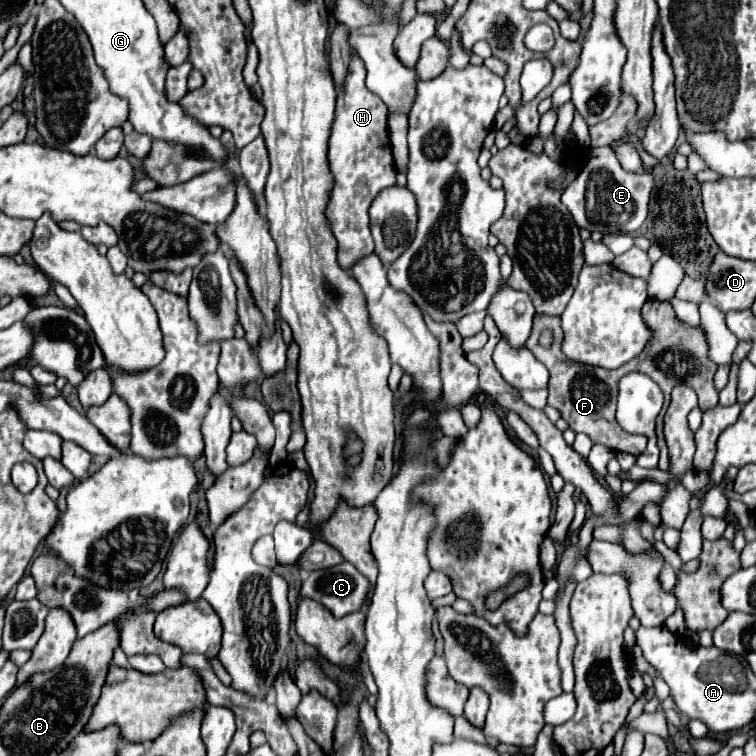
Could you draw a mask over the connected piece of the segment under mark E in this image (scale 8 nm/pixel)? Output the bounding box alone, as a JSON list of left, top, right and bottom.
[561,147,653,235]

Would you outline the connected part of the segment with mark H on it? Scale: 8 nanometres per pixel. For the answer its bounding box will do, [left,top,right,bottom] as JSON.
[327,53,397,271]

